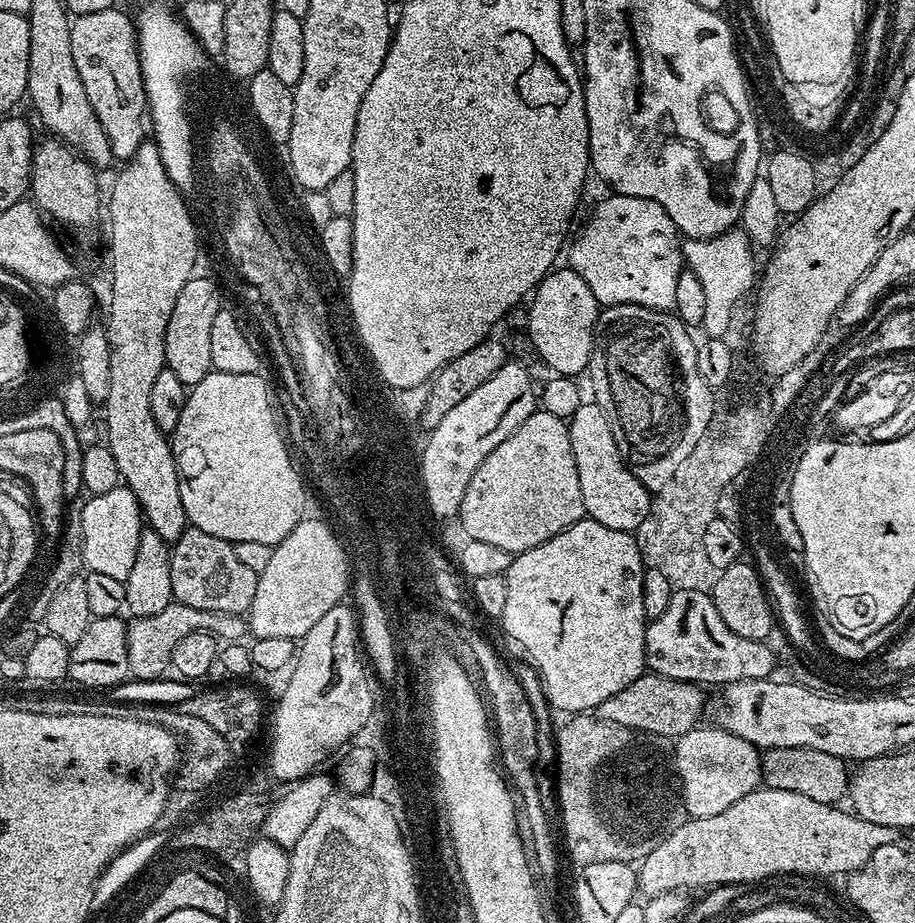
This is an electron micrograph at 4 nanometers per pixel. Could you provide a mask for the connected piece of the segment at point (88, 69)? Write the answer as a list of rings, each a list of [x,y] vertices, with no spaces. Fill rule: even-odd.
[[[115,7],[95,14],[77,16],[70,25],[70,49],[86,97],[94,108],[94,112],[111,144],[113,157],[120,162],[132,160],[138,146],[145,141],[144,128],[146,132],[148,114],[143,76],[141,66],[139,66],[136,26],[133,19],[130,20]]]

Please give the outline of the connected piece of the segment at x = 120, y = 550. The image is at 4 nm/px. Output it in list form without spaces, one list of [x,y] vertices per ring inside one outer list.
[[[121,486],[107,494],[88,496],[83,505],[83,567],[88,572],[107,574],[109,578],[125,580],[134,567],[134,554],[138,554],[138,538],[142,531],[142,509],[138,498],[134,498],[131,490]]]

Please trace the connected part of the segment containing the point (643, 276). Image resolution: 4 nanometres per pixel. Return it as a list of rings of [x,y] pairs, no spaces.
[[[608,194],[608,197],[592,212],[584,229],[571,241],[567,249],[567,267],[573,268],[590,286],[590,294],[600,305],[637,304],[652,308],[656,312],[672,312],[675,309],[674,294],[678,291],[678,278],[682,271],[682,237],[676,231],[670,214],[658,202],[650,198],[630,198]]]

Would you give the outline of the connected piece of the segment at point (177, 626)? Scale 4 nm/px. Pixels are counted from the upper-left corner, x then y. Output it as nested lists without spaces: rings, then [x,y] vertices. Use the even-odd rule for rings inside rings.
[[[173,602],[166,610],[158,610],[158,614],[138,616],[127,621],[126,654],[128,670],[133,677],[140,680],[156,680],[172,667],[174,646],[182,642],[189,634],[211,632],[213,636],[224,642],[240,642],[246,636],[246,620],[244,616],[234,614],[218,614],[210,610],[194,610],[194,606]]]

